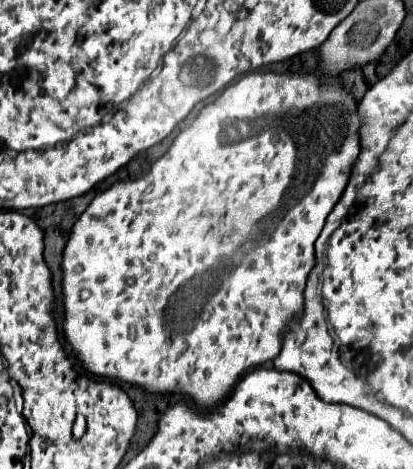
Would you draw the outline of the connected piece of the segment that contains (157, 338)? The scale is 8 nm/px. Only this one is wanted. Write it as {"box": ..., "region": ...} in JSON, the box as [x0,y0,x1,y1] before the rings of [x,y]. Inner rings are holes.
{"box":[61,71,363,409],"region":[[[253,71],[241,77],[237,83],[229,85],[215,101],[199,102],[204,105],[195,121],[173,139],[169,151],[153,163],[151,171],[137,179],[113,183],[109,189],[99,193],[75,221],[61,259],[61,293],[63,335],[73,355],[87,373],[101,379],[137,385],[147,393],[181,393],[189,397],[189,401],[197,409],[209,409],[229,395],[229,391],[245,371],[275,359],[283,343],[281,329],[285,331],[289,323],[293,323],[293,319],[301,317],[303,289],[311,269],[315,267],[313,245],[333,205],[341,199],[341,193],[345,191],[351,177],[351,169],[359,159],[359,127],[363,125],[363,117],[357,111],[353,91],[345,83],[323,83],[315,73]],[[317,157],[321,157],[321,165],[315,163]]]}

